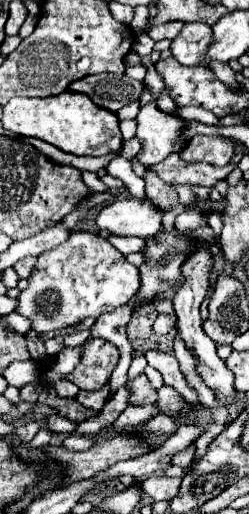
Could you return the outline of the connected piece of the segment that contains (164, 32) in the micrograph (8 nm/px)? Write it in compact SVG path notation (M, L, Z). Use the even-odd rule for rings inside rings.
M168 22L168 24L160 24L148 30L148 36L158 42L158 40L174 40L178 36L178 32L182 30L182 22Z

